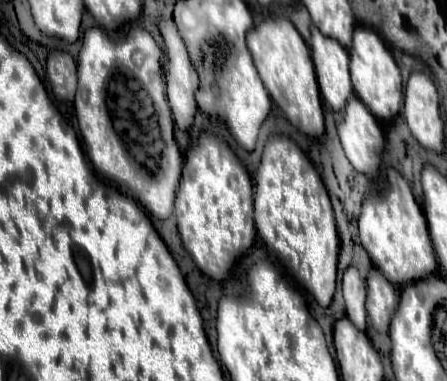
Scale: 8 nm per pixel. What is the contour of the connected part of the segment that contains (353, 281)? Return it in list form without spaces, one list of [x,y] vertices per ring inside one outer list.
[[[351,266],[345,270],[341,284],[343,284],[343,300],[345,300],[347,318],[353,322],[355,328],[359,328],[363,332],[367,326],[367,312],[365,312],[367,288],[365,288],[365,282],[361,280],[359,272]]]

